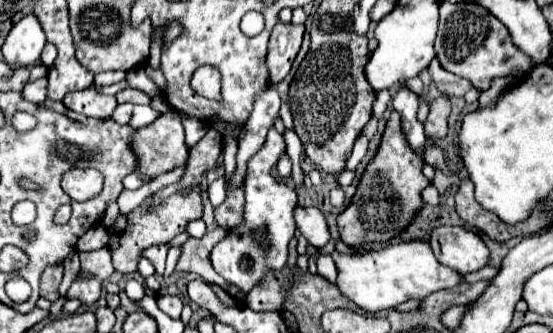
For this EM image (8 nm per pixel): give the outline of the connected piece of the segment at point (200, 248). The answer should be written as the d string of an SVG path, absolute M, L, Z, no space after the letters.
M217 227L213 231L207 231L207 235L203 239L193 239L189 237L187 243L181 245L181 257L177 261L177 267L175 271L181 271L181 273L197 273L203 281L207 283L215 283L219 285L221 289L229 291L231 295L235 295L237 299L243 299L245 295L237 293L237 287L229 287L229 283L225 283L211 267L211 261L209 261L209 253L211 253L211 247L215 243L219 243L223 239L223 235L227 235L227 230Z

